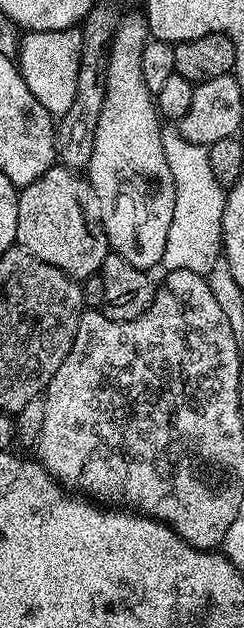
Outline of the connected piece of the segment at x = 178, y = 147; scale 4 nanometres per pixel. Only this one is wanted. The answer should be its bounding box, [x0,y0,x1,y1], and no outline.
[161,127,225,275]

